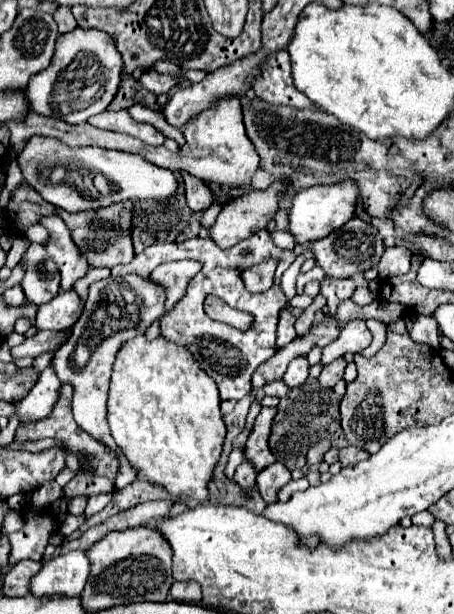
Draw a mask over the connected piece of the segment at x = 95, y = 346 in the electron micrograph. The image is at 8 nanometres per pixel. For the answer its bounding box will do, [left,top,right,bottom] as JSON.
[53,274,165,490]

